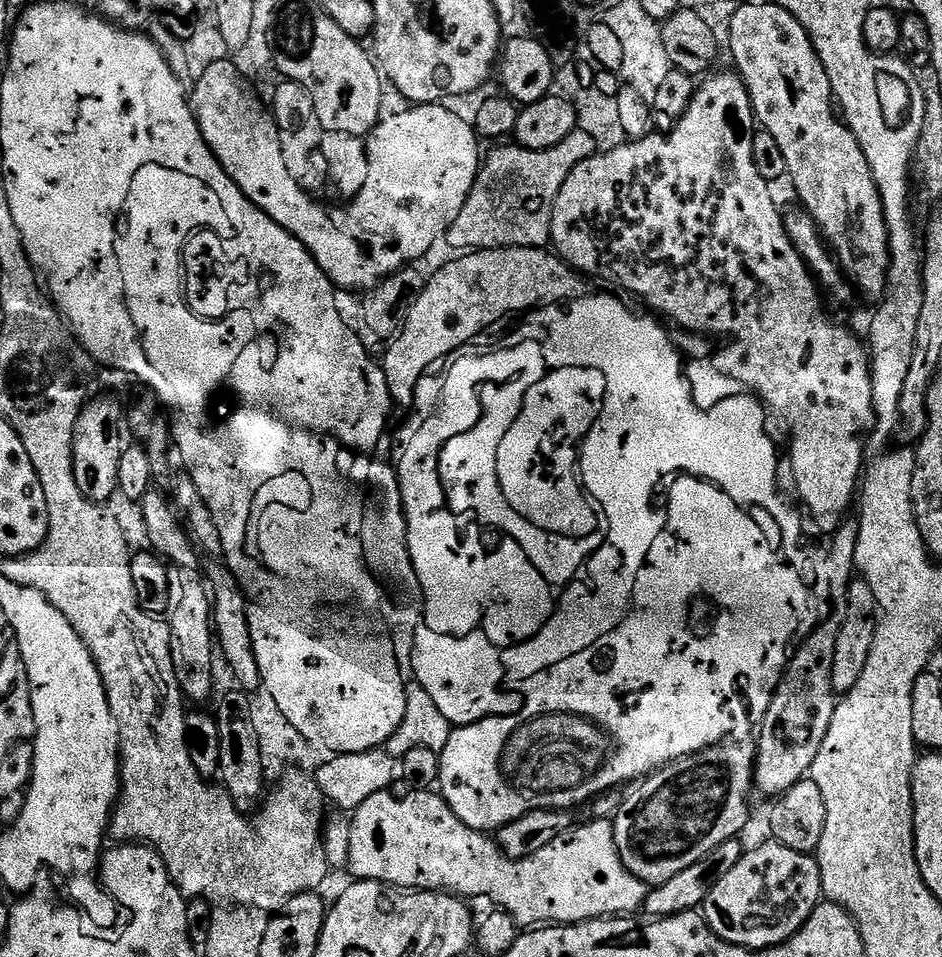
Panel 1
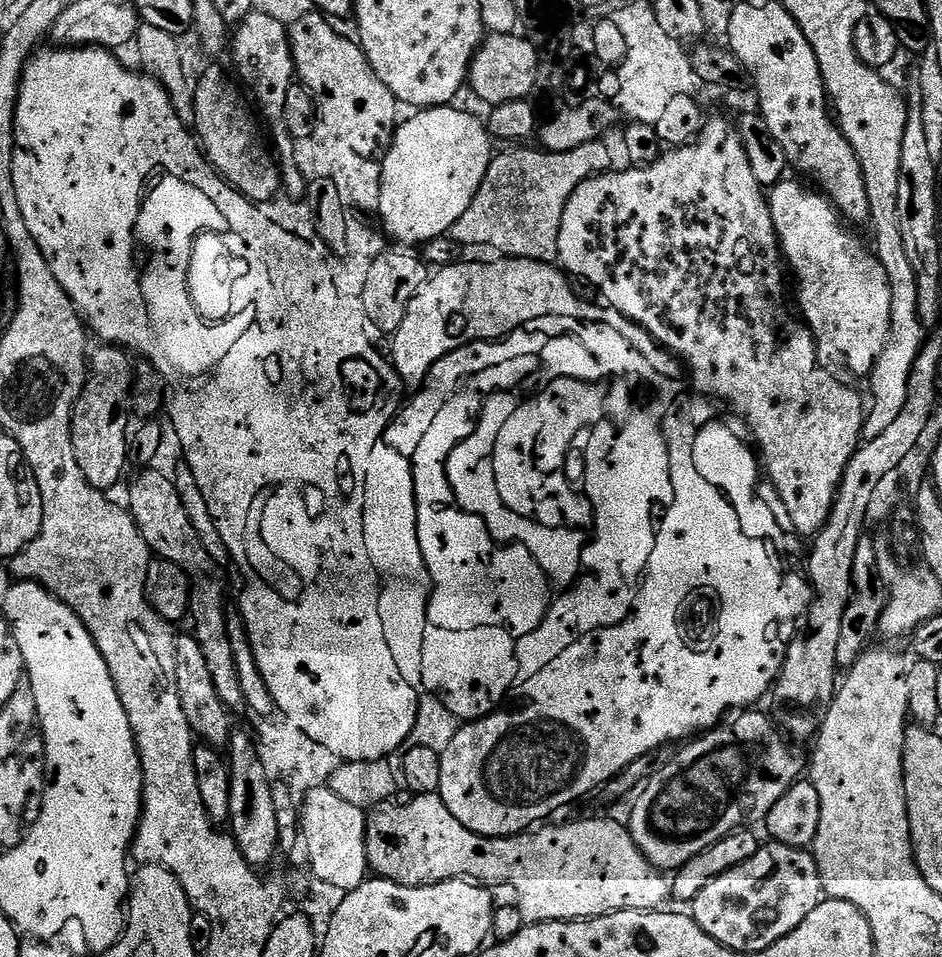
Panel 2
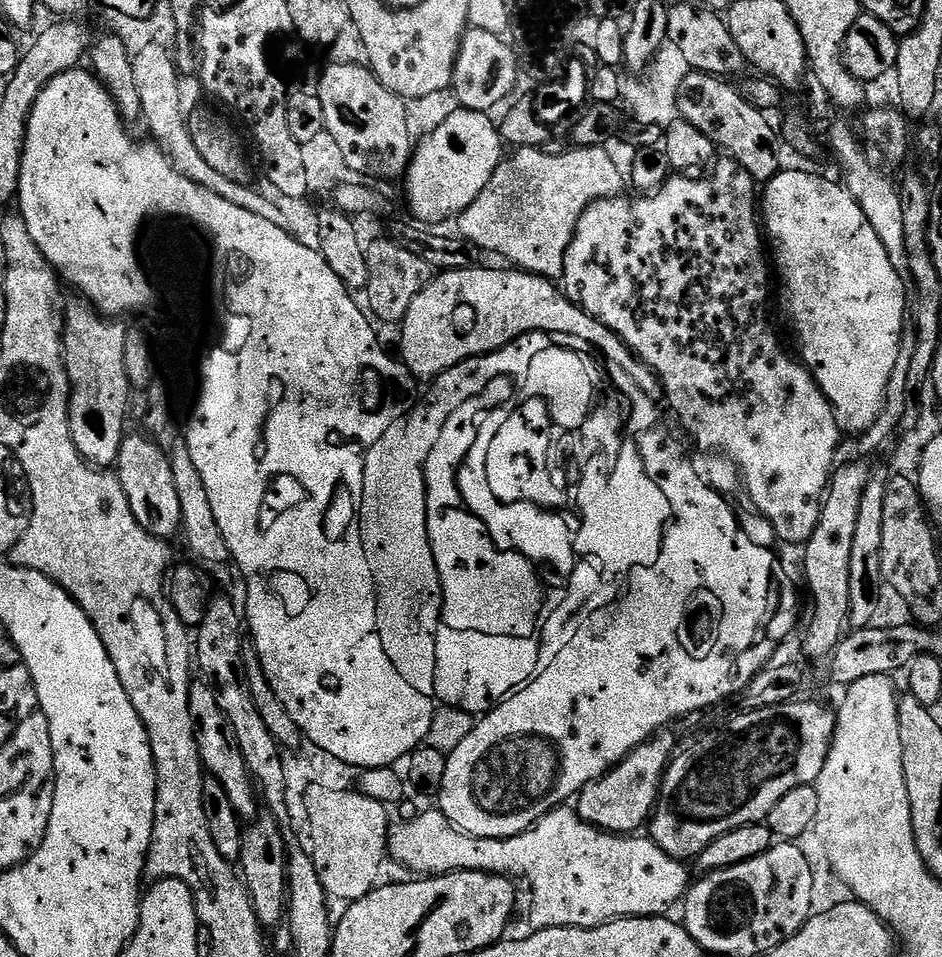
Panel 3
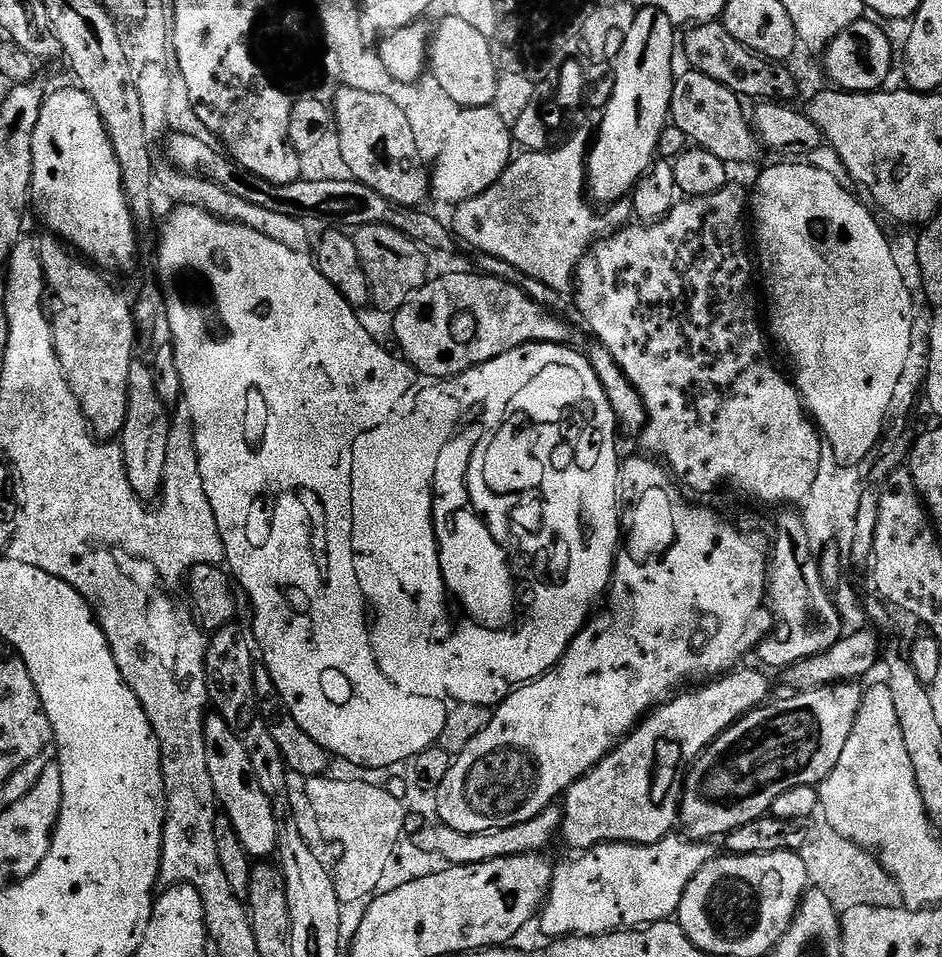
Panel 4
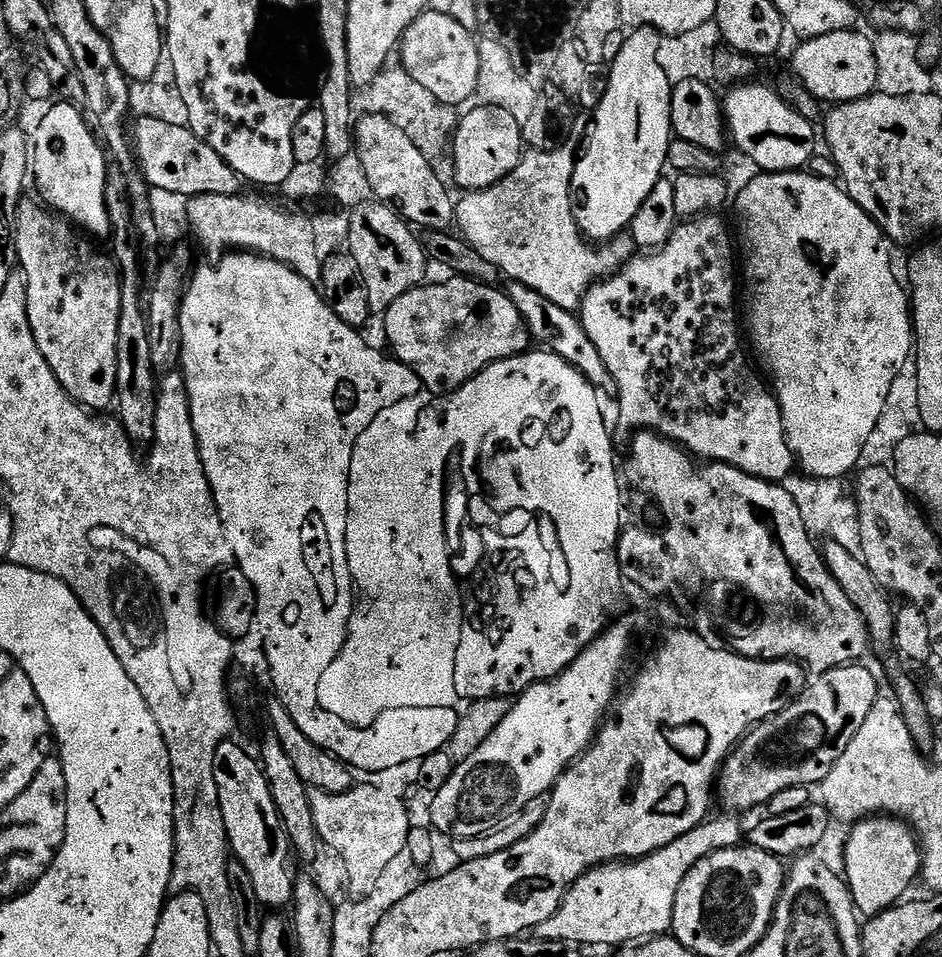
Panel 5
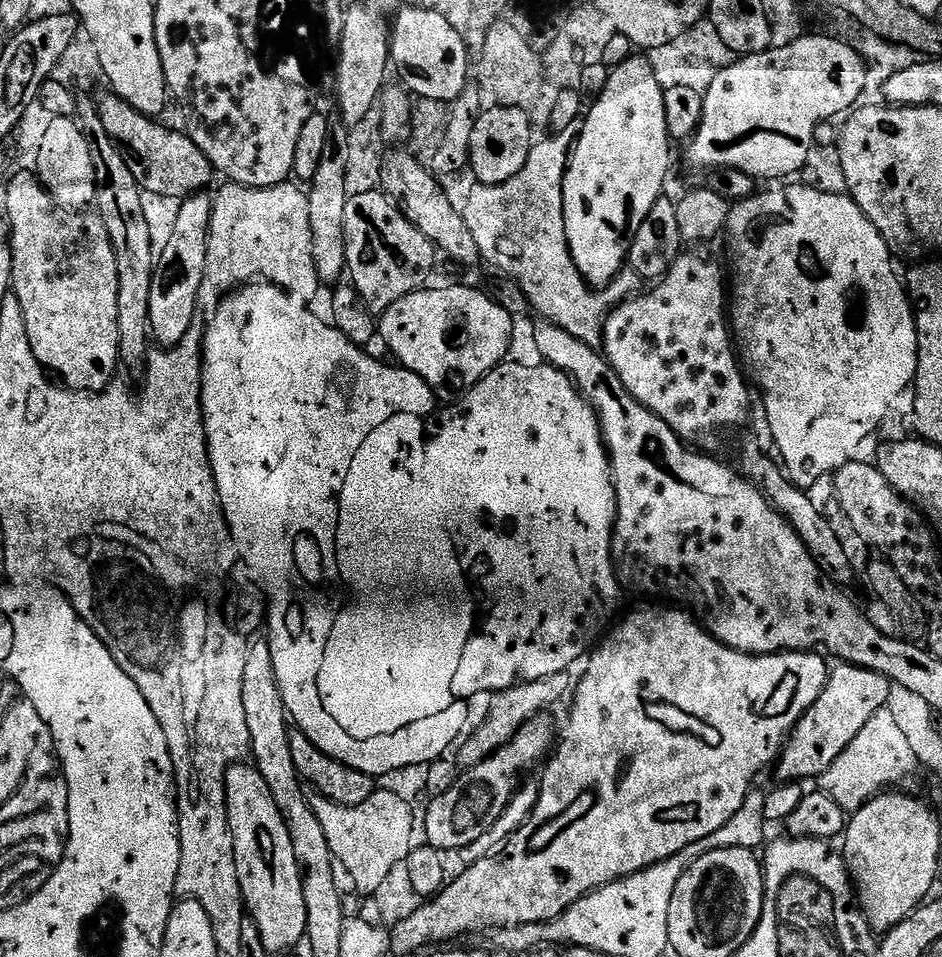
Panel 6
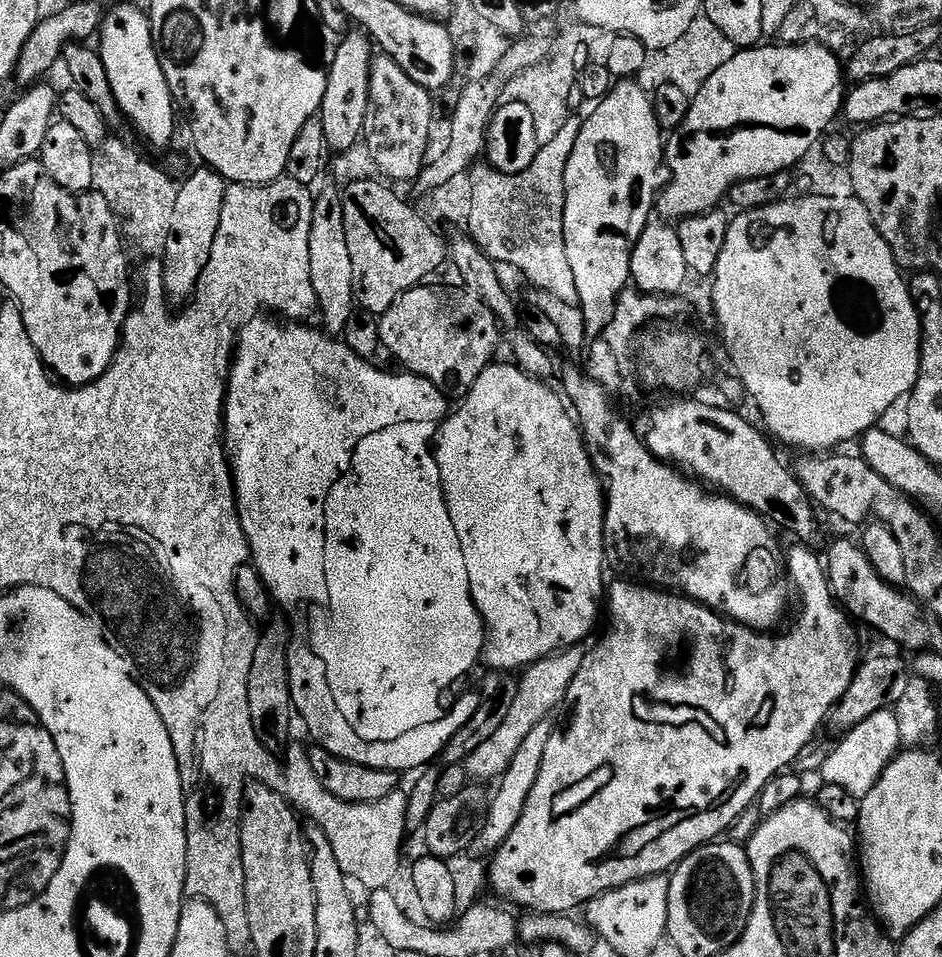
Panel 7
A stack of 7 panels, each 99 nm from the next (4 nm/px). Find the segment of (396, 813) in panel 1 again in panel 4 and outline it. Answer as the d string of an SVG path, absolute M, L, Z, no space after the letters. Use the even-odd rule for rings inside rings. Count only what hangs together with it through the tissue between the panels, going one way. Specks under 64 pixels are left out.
M553 806L547 808L544 812L540 812L534 818L530 818L530 822L522 822L521 824L515 824L509 828L502 828L494 832L466 834L453 828L443 826L435 826L436 828L432 828L432 826L428 826L419 834L418 840L425 844L423 847L427 849L427 851L437 852L446 858L446 862L451 866L458 864L477 864L478 862L486 862L494 858L539 853L551 842L552 835L554 835L555 832L557 835L561 824L561 809ZM673 834L659 840L657 844L597 844L579 853L577 860L557 863L552 873L552 886L548 890L546 903L538 916L541 933L548 938L565 936L604 936L607 932L635 930L660 920L672 920L680 911L682 894L686 886L706 866L716 859L718 849L712 842L693 842Z

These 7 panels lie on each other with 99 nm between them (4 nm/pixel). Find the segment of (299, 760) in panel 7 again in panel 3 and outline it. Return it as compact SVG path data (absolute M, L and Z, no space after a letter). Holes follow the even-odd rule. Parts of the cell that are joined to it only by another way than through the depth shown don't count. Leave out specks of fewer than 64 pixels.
M319 785L307 788L305 802L314 843L312 861L323 888L328 896L342 898L349 903L361 900L363 896L370 894L373 888L377 887L381 879L379 878L380 867L383 866L388 856L389 809L382 801L366 797L359 790L331 790Z

